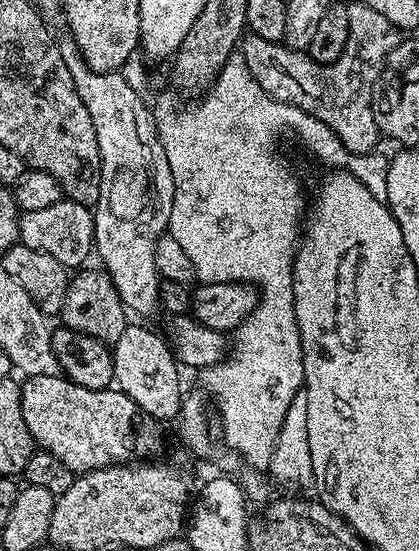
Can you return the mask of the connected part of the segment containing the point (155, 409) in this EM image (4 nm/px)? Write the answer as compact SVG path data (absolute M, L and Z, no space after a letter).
M126 325L123 336L112 343L113 381L116 389L122 390L145 414L152 418L166 420L176 419L183 405L181 394L181 374L179 363L171 349L157 334L152 334L145 326Z

